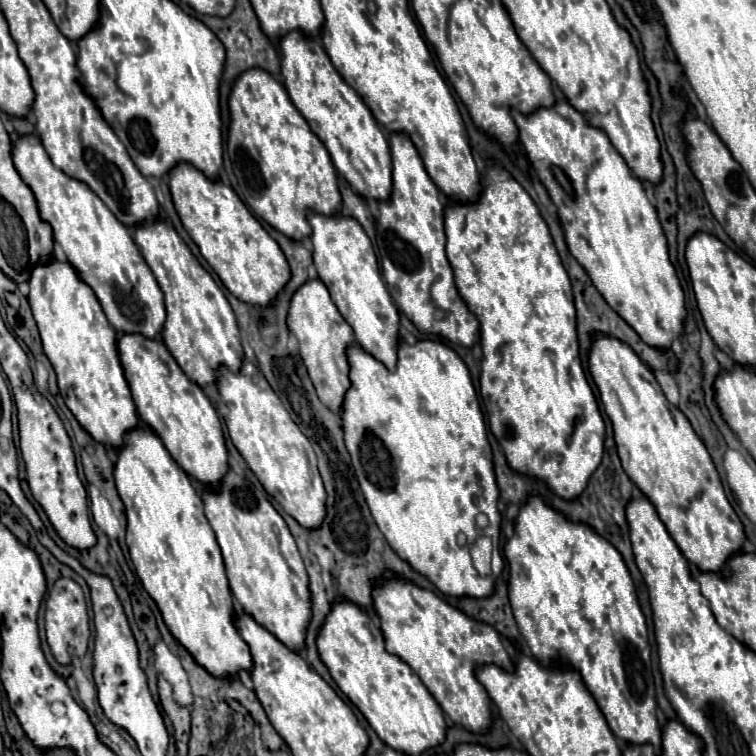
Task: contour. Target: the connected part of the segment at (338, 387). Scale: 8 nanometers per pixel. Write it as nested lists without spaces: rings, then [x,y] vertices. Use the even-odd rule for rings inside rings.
[[[319,278],[307,280],[291,296],[291,304],[287,312],[287,328],[299,340],[299,354],[303,358],[303,364],[307,366],[309,378],[313,380],[313,386],[321,402],[327,408],[339,412],[343,404],[343,396],[349,388],[349,366],[345,358],[345,348],[353,344],[355,338],[351,326],[339,314],[337,306],[329,296],[327,286]]]

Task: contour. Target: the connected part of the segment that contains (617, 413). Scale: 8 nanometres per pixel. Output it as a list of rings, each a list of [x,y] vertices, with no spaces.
[[[593,334],[589,372],[613,424],[625,474],[653,502],[683,556],[699,570],[723,570],[723,562],[743,546],[743,526],[729,504],[717,468],[687,416],[671,406],[649,366],[619,338]]]

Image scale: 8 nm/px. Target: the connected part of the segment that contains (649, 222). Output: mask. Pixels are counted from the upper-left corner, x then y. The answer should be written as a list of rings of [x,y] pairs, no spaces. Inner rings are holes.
[[[565,96],[549,108],[537,108],[531,114],[511,110],[511,116],[519,130],[519,142],[527,152],[531,168],[535,170],[549,198],[557,206],[557,216],[561,220],[569,252],[587,270],[589,278],[593,280],[601,296],[607,300],[607,304],[641,336],[643,342],[659,348],[669,348],[671,340],[683,332],[685,296],[675,276],[675,268],[669,262],[667,240],[659,224],[657,212],[649,202],[641,180],[633,176],[631,168],[615,150],[609,136],[601,128],[591,126],[589,116],[575,110]],[[553,166],[569,178],[571,192],[567,192],[559,184],[559,180],[553,174]]]

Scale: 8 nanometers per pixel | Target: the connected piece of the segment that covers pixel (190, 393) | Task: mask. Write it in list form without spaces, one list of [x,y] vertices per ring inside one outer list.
[[[119,334],[117,352],[143,424],[153,428],[175,462],[199,482],[215,482],[227,470],[227,448],[215,408],[203,388],[189,380],[161,338]]]

